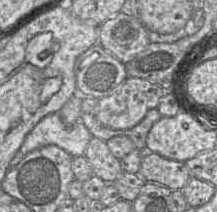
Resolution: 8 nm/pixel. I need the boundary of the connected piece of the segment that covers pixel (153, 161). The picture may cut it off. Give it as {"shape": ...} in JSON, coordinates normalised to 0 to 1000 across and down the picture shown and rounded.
{"shape":[[[705,717],[664,722],[636,821],[668,858],[719,858],[788,896],[839,896],[876,840],[853,764],[774,750]]]}

